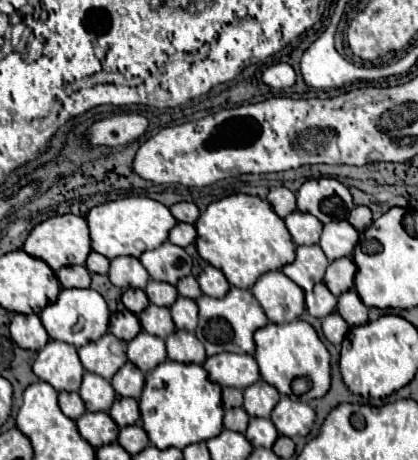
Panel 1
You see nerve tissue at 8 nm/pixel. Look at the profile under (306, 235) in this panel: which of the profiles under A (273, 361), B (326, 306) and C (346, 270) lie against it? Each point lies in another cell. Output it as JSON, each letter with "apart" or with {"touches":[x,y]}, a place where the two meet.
{"A":"apart","B":"apart","C":"apart"}

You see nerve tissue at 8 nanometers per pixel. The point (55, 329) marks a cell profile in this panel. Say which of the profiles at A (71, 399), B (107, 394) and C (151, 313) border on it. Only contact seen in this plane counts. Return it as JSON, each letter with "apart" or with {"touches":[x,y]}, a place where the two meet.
{"A":"apart","B":"apart","C":"apart"}

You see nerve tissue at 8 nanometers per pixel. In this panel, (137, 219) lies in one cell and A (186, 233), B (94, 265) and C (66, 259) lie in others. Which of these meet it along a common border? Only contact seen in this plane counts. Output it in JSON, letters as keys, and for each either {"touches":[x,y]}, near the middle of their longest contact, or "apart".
{"A":{"touches":[170,230]},"B":{"touches":[101,254]},"C":{"touches":[89,234]}}

